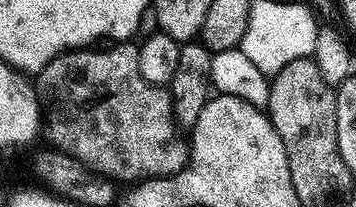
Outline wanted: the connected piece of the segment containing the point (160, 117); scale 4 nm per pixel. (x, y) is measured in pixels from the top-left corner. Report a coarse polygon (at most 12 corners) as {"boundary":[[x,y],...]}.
{"boundary":[[138,47],[71,49],[37,72],[51,148],[126,185],[188,143]]}

